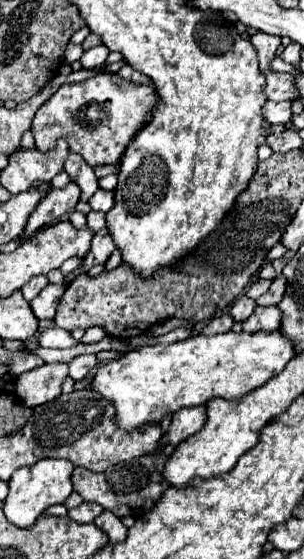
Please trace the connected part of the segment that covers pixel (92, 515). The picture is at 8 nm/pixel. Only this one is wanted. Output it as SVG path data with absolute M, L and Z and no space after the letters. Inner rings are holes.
M80 503L78 507L68 511L68 517L78 523L92 523L104 509L98 503Z

